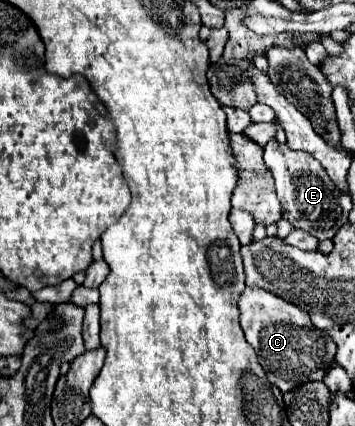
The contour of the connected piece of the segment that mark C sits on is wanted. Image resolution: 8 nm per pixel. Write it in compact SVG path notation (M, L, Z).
M245 287L239 297L239 311L247 341L257 351L259 361L267 371L267 379L279 387L281 393L287 393L305 381L321 381L325 377L329 365L335 359L337 345L333 345L325 331L317 331L313 327L305 311L261 287Z

